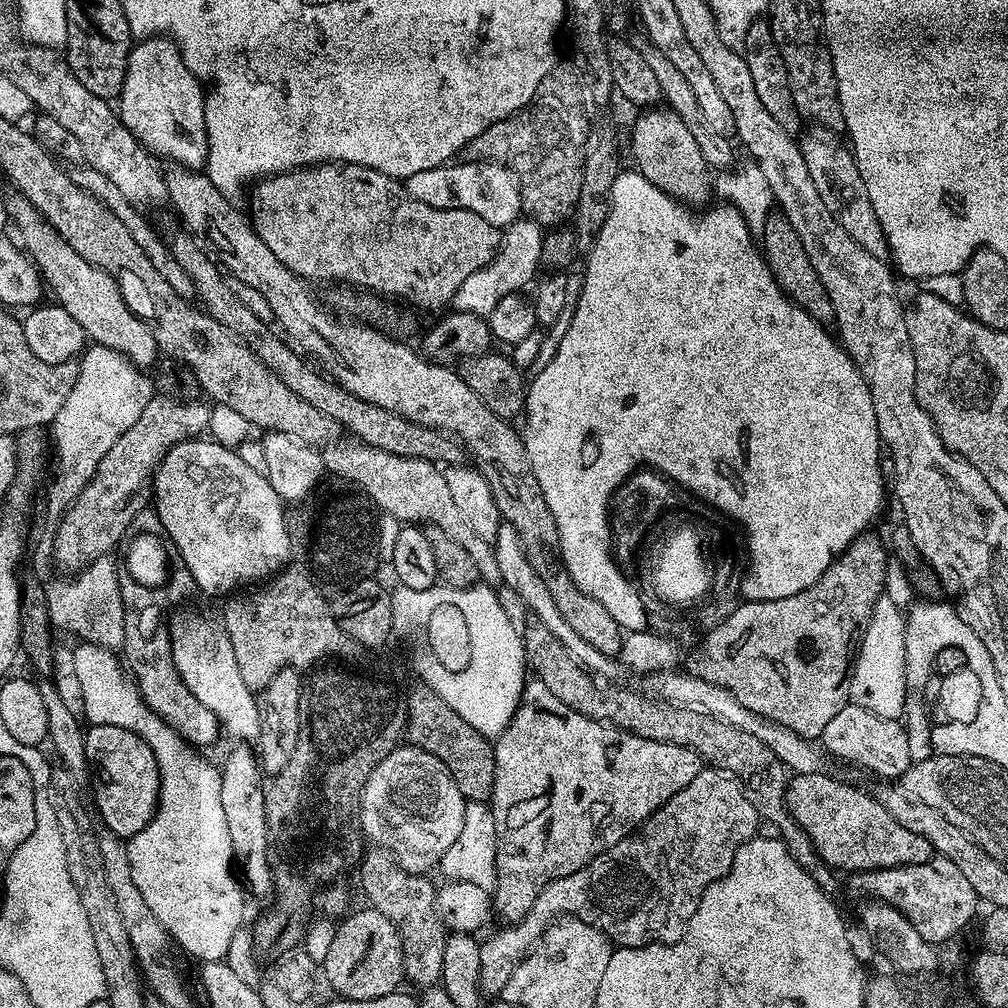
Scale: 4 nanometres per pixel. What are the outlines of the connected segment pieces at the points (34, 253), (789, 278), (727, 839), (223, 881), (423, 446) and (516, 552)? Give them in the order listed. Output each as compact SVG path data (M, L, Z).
M13 195L13 200L6 204L11 223L16 223L15 235L18 237L19 243L22 245L28 257L36 264L36 269L41 277L53 292L55 303L66 310L66 314L71 314L78 322L78 326L82 326L85 337L92 344L101 344L112 350L118 350L124 355L129 362L135 364L141 370L148 370L148 367L155 362L158 357L158 349L154 342L154 334L142 320L139 320L133 312L126 306L126 302L122 298L122 290L118 290L118 282L114 282L114 278L110 278L110 274L106 274L98 266L94 266L90 262L86 262L86 258L82 258L82 254L78 254L78 250L74 250L74 246L70 246L59 236L54 230L54 226L50 226L48 221L40 215L40 211L23 196Z
M779 210L771 211L764 223L760 240L767 271L771 272L772 279L778 282L780 291L785 292L796 303L799 311L810 314L812 319L818 321L819 324L831 325L834 320L832 303L822 286L822 278L818 278L810 257L802 247L794 226L790 226L790 218L786 218L784 213Z
M711 766L701 767L700 773L687 786L682 786L682 790L678 790L678 794L671 796L635 832L625 836L624 839L617 842L614 846L610 846L610 850L598 854L598 858L594 858L589 864L582 866L582 870L574 870L574 874L566 874L566 878L558 878L554 882L547 884L538 894L534 906L530 906L526 918L522 918L516 924L504 926L501 932L494 933L488 941L483 941L480 944L480 991L488 998L499 997L503 993L506 982L510 982L510 974L514 974L516 967L532 953L533 948L540 943L540 937L543 936L548 925L553 923L557 918L575 918L586 922L590 926L597 928L599 932L606 933L613 945L621 948L641 948L647 944L673 944L674 942L678 942L678 938L682 938L682 934L686 930L690 918L694 918L694 910L698 910L698 902L702 902L702 894L706 894L706 890L710 885L718 882L727 874L734 862L736 851L746 841L757 835L758 828L756 828L756 824L758 825L756 811L750 802L750 798L744 793L744 786L740 783L740 779L721 768L713 768Z
M87 642L77 645L72 648L72 653L78 682L82 686L83 719L89 725L122 726L122 730L136 732L142 742L146 742L146 746L150 746L150 750L154 752L154 762L158 762L160 801L156 813L145 828L138 830L138 834L134 834L127 841L130 878L134 878L134 886L138 886L146 906L154 910L154 918L162 922L165 933L169 937L172 935L196 962L223 961L232 948L232 940L236 937L237 930L245 923L246 892L241 881L234 875L230 829L226 826L226 813L222 811L220 768L212 765L200 753L203 751L197 750L187 740L182 739L166 721L150 710L150 706L146 706L142 694L136 689L136 681L122 667L113 649Z
M180 230L180 233L170 240L170 247L178 266L182 266L182 270L186 270L192 283L193 293L197 297L200 295L199 303L202 305L203 311L207 312L209 316L213 316L216 321L230 329L241 340L247 342L248 349L285 386L290 386L290 390L294 390L294 394L298 394L298 398L310 402L310 406L314 406L314 410L322 413L327 420L331 420L333 425L340 427L341 424L342 427L349 428L352 431L349 433L355 439L361 440L363 444L368 444L372 448L386 450L390 454L429 460L431 464L437 466L465 463L464 446L455 436L449 436L448 433L440 432L437 428L415 424L402 418L397 412L391 412L382 406L374 406L374 402L366 402L362 398L358 398L353 392L348 392L341 384L325 375L323 371L315 372L311 368L313 365L287 339L281 338L279 335L271 336L270 333L264 332L265 321L255 316L250 310L250 306L246 306L238 299L238 294L234 294L230 290L221 265L215 259L208 260L209 253L201 247L195 236Z
M501 523L494 541L494 547L503 587L506 586L510 591L517 592L520 595L521 600L532 611L536 612L535 619L546 626L546 630L550 630L550 634L554 634L554 638L558 638L558 642L562 642L562 646L566 646L569 654L587 672L591 672L597 678L614 675L616 666L618 667L617 661L611 656L602 654L602 650L594 650L594 646L590 646L590 642L582 642L582 638L578 638L578 634L566 623L566 618L562 618L562 614L558 614L558 606L554 606L554 598L550 598L550 593L546 591L546 585L542 583L542 578L538 578L538 574L534 574L534 566L530 566L530 562L522 550L522 542L512 524Z

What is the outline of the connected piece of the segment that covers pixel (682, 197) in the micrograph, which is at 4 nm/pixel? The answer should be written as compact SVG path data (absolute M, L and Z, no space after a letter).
M655 110L649 113L639 113L637 120L632 124L632 156L636 159L635 171L640 172L658 190L662 190L666 195L672 196L679 204L685 206L704 206L709 203L708 199L714 196L714 180L711 180L710 169L706 158L702 158L702 150L698 150L696 135L692 132L686 122L676 113L669 111Z

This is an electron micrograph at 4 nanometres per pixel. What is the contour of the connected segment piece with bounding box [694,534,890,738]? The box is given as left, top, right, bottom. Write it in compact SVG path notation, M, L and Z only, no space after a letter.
M861 534L853 539L851 546L845 552L841 552L832 561L832 565L828 567L826 574L822 574L822 578L818 578L818 582L814 582L806 590L790 594L790 598L749 600L740 602L740 604L737 603L728 616L723 617L719 622L713 623L708 628L710 630L705 634L704 641L697 646L696 660L700 665L694 668L695 675L703 677L705 680L710 681L711 684L721 684L734 698L738 698L738 702L742 702L742 706L746 706L746 710L754 710L754 714L758 714L775 724L786 726L786 730L794 730L794 734L805 738L823 737L826 726L833 720L834 714L838 714L838 710L842 710L850 703L852 661L856 659L856 650L859 648L860 640L864 637L864 631L870 622L870 614L874 610L876 603L880 601L881 596L885 595L884 579L886 578L886 562L889 555L889 549L887 547L884 549L872 537L872 534Z

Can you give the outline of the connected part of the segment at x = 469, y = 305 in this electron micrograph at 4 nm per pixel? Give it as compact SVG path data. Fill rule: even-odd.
M521 218L509 224L506 239L501 243L495 258L486 266L482 266L482 270L474 270L474 274L470 274L470 278L466 278L462 286L458 286L451 307L457 312L473 312L486 318L504 296L523 291L523 287L531 281L532 284L537 270L541 267L544 234L545 229L537 220L531 218Z

